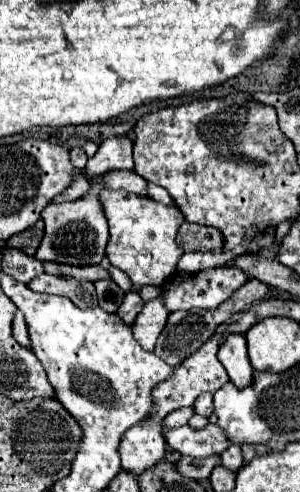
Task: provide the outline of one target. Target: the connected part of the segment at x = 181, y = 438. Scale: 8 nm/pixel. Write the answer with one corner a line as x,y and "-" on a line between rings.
209,424
203,430
191,430
189,426
165,428
163,438
181,456
207,458
211,454
221,454
229,447
231,440
217,424

